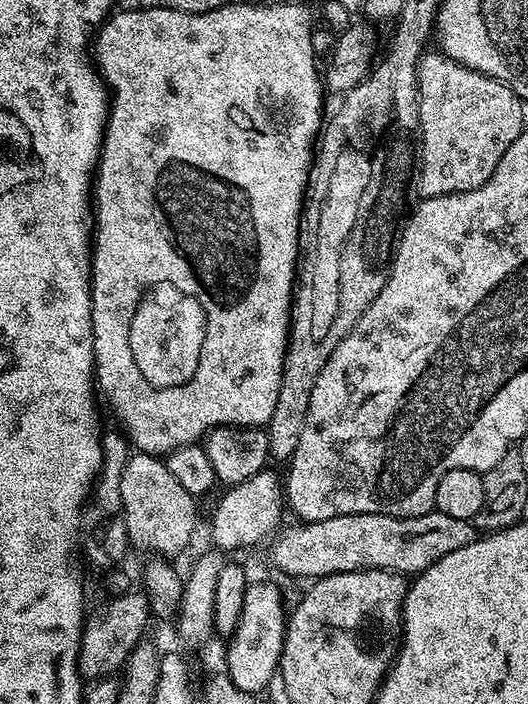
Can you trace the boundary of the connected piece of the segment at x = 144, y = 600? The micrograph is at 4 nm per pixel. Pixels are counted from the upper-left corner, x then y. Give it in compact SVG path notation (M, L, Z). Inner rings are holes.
M129 590L111 597L113 600L101 612L87 617L84 633L80 635L80 662L78 671L81 677L95 682L101 678L119 673L128 663L128 655L145 639L144 627L150 621L148 598L143 591Z

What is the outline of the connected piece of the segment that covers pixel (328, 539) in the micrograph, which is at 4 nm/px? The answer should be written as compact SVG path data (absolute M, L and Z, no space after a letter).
M435 510L421 516L346 514L318 522L296 522L293 528L286 528L271 541L272 564L288 576L312 576L308 578L367 568L419 574L446 558L446 554L454 554L454 550L462 550L462 546L470 546L478 539L473 521L450 518L450 514Z

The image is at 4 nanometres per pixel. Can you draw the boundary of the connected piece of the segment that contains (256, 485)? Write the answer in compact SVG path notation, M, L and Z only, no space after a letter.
M271 470L254 474L254 478L246 478L241 484L233 484L225 492L228 493L217 502L212 512L211 543L221 551L233 554L259 540L267 541L281 527L284 512L286 516L286 488L281 477L279 480Z

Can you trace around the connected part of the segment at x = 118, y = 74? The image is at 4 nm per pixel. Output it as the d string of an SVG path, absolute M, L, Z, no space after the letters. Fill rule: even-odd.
M225 2L221 8L215 8L202 14L190 14L182 10L169 8L134 8L131 10L116 10L100 25L94 36L94 64L105 85L110 89L110 111L108 123L104 126L104 143L100 150L98 167L94 173L94 235L92 237L92 305L90 306L90 322L92 323L92 366L98 388L104 391L110 407L116 411L118 419L124 423L122 432L139 451L149 452L151 456L167 457L168 453L187 444L203 441L209 432L220 428L223 424L235 424L237 428L258 428L267 425L270 414L274 414L274 405L278 402L278 390L282 386L282 370L284 369L284 354L288 351L290 325L294 319L292 313L292 283L296 280L296 255L300 252L300 207L304 204L304 191L308 188L308 171L312 168L312 143L320 132L320 123L324 120L324 96L326 89L322 83L322 72L316 68L318 56L312 45L312 12L304 4L232 4ZM136 276L159 276L162 281L165 276L188 276L188 296L200 301L205 310L205 341L202 342L201 360L198 362L193 377L184 385L173 388L156 388L147 381L130 350L128 328L124 324L124 300L132 300L132 296L140 296L136 292Z

